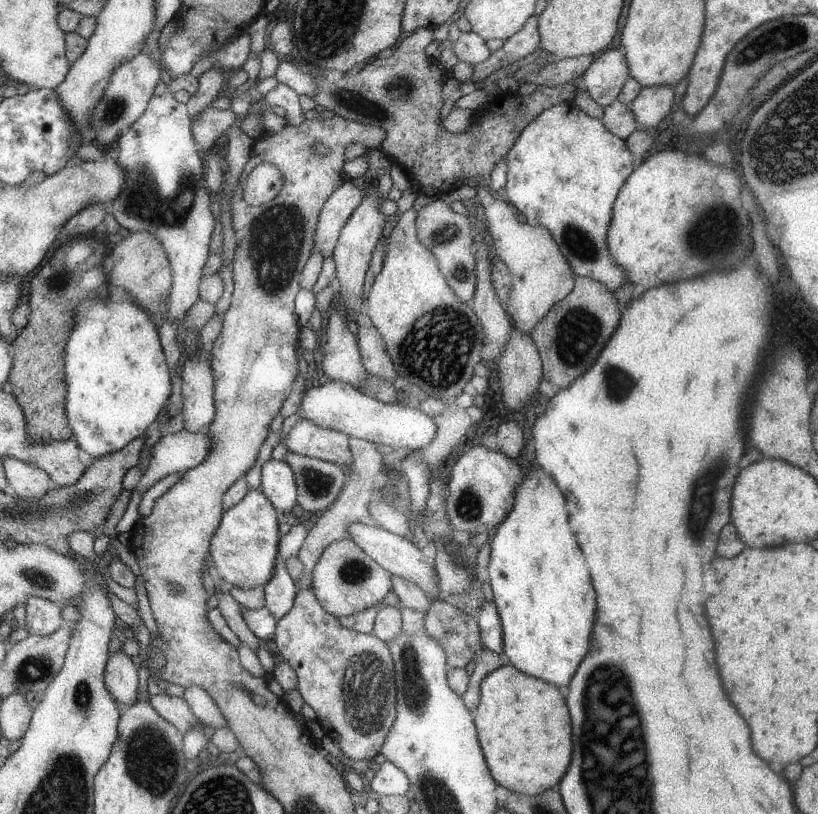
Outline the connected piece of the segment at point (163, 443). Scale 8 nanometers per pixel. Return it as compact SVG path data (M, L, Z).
M183 429L159 438L151 448L148 468L135 484L134 490L143 495L166 475L198 466L208 456L211 444L207 430L189 433Z

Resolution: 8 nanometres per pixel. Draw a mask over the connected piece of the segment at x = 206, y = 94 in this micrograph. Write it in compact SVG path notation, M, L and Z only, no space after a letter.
M216 64L197 78L199 88L184 105L189 122L195 121L196 117L217 98L219 91L224 88L225 80L226 74Z

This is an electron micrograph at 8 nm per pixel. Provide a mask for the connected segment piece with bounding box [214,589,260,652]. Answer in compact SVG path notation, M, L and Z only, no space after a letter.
M223 589L214 592L217 599L217 609L221 617L225 620L227 627L233 632L243 647L255 650L259 647L260 640L257 639L242 622L241 614L243 609L235 600Z

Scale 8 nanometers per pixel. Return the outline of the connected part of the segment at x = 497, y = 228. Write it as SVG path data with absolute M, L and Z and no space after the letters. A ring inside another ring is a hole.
M495 196L484 209L485 234L490 238L491 254L503 262L509 272L510 290L504 302L506 314L513 330L530 336L549 308L573 289L575 276L543 226L517 222L512 205L503 198Z

